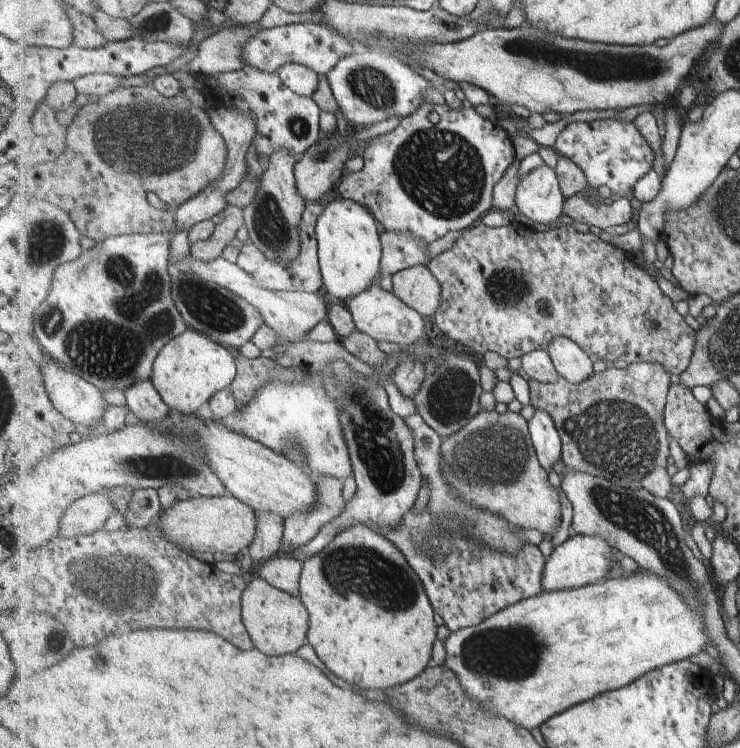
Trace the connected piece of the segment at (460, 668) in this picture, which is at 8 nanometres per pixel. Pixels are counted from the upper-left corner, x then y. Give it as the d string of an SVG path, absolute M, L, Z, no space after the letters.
M643 570L643 572L630 574L629 577L619 579L611 577L582 588L545 591L541 595L523 599L517 604L504 608L501 612L487 618L487 620L477 626L465 628L459 630L459 632L451 632L444 642L445 650L447 650L445 666L457 674L459 682L463 684L465 692L469 694L469 698L475 700L475 702L479 700L489 712L493 712L493 714L497 714L501 718L507 718L509 722L515 722L515 724L519 724L523 728L529 730L533 730L533 728L540 729L553 716L573 706L592 700L601 694L624 688L626 685L636 682L639 678L645 677L645 674L653 670L661 669L680 661L688 661L689 658L701 654L707 646L713 646L714 644L708 625L705 622L706 617L702 613L695 612L686 602L686 599L669 583L669 580L656 573L649 573Z

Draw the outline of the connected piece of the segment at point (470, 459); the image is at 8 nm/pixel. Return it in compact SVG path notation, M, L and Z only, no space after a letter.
M479 412L465 428L442 438L443 476L463 498L505 518L511 526L539 530L543 535L560 525L560 490L549 482L548 471L537 457L528 422L519 413Z

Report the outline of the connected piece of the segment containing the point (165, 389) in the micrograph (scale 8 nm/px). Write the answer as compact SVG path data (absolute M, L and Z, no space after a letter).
M189 328L182 336L173 338L156 358L153 384L171 410L183 414L196 414L214 394L230 388L238 368L236 359L221 343L205 333Z

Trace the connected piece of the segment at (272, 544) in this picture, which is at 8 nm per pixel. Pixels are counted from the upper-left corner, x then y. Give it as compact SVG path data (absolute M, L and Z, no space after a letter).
M257 512L257 534L249 548L252 560L267 562L281 553L285 521L277 512Z

